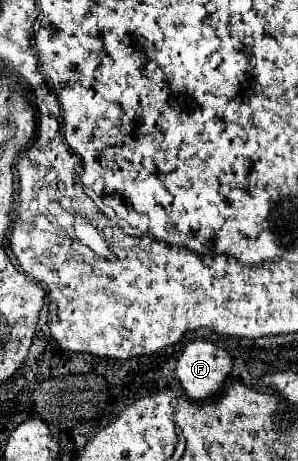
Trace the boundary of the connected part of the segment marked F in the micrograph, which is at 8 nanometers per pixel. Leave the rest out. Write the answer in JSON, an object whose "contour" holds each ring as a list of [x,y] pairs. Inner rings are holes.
{"contour":[[[195,339],[185,345],[177,361],[177,379],[191,399],[207,399],[217,393],[233,363],[225,349],[209,339]]]}

